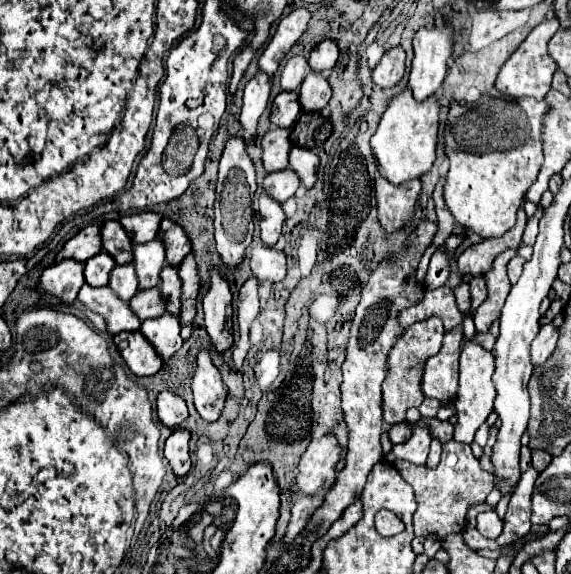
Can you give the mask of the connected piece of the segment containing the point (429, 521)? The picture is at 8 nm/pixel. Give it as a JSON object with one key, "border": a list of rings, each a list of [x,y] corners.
{"border":[[[457,441],[443,443],[443,453],[437,469],[429,469],[427,465],[413,465],[407,461],[395,461],[395,469],[415,489],[415,499],[419,505],[413,515],[415,535],[431,537],[437,541],[449,533],[461,533],[465,529],[465,513],[469,505],[483,503],[493,489],[493,475],[481,469],[469,445],[461,445]]]}

